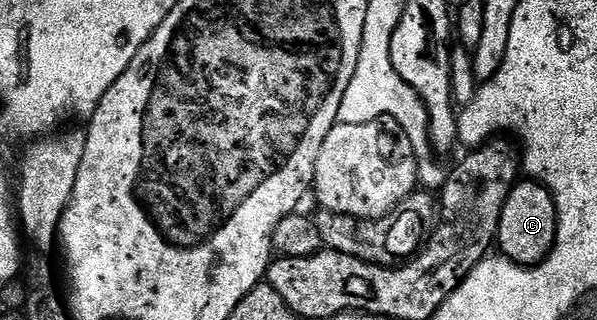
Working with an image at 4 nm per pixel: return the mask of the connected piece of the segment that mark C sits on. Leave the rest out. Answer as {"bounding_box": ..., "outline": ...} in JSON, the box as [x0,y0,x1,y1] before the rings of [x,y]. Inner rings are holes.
{"bounding_box":[496,178,557,266],"outline":[[[525,178],[514,184],[513,189],[509,191],[507,202],[503,206],[503,214],[499,218],[499,226],[497,227],[496,243],[499,248],[501,244],[502,250],[500,249],[500,251],[503,253],[504,259],[506,261],[514,260],[512,263],[517,266],[536,266],[553,251],[556,242],[557,203],[553,201],[553,195],[550,194],[548,188],[544,188],[532,178]]]}

